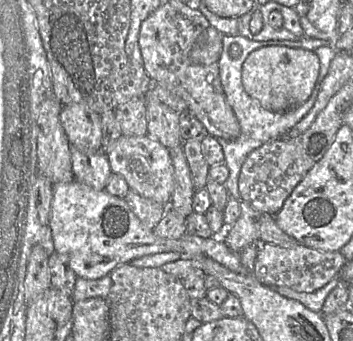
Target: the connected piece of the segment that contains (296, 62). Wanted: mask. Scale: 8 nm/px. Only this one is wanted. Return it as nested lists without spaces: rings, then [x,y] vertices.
[[[265,46],[251,52],[242,66],[242,84],[246,93],[264,109],[286,112],[310,97],[319,76],[320,62],[313,51],[285,46]]]

